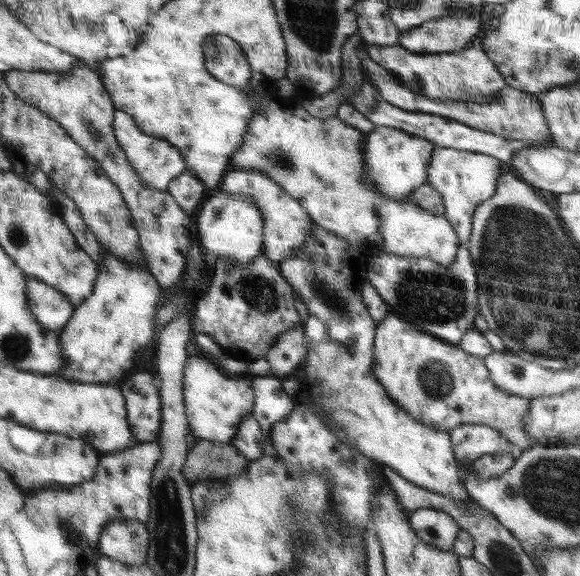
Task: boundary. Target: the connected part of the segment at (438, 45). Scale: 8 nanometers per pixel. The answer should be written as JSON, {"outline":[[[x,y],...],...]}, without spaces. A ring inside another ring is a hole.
{"outline":[[[481,16],[428,20],[400,34],[398,45],[415,53],[434,54],[464,49],[480,32]]]}

